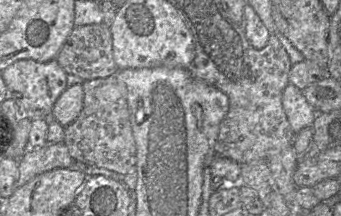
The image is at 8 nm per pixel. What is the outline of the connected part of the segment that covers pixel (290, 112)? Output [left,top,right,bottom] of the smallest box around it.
[282,83,318,134]

